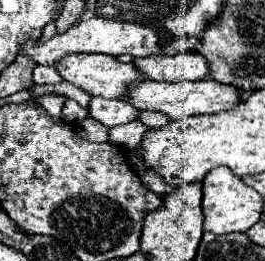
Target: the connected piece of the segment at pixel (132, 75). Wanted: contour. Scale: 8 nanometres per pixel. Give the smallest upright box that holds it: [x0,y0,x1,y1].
[55,54,145,98]

